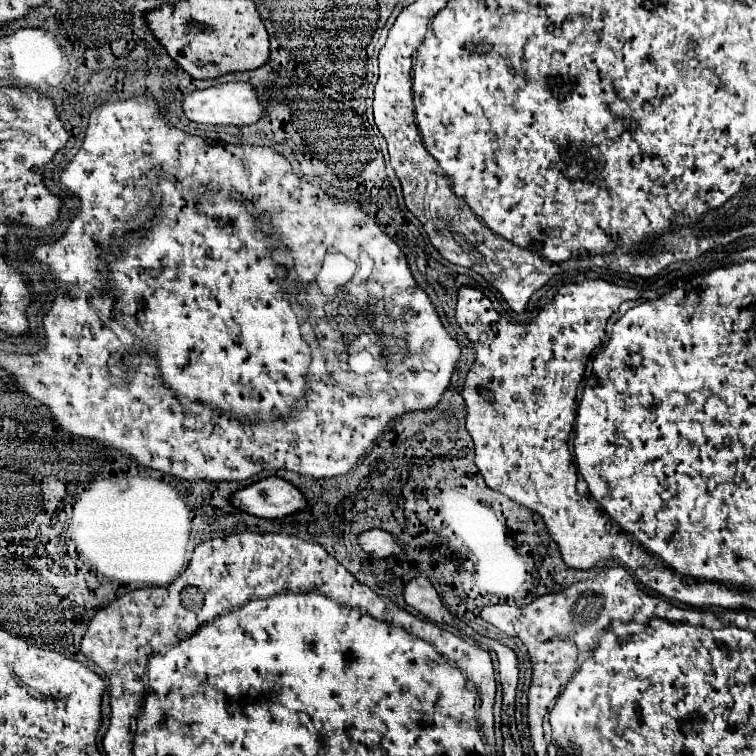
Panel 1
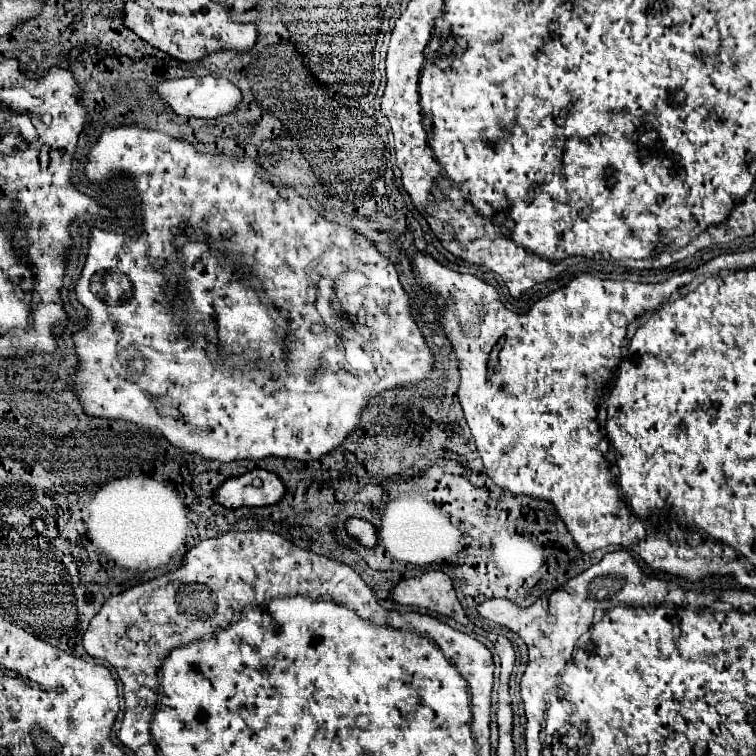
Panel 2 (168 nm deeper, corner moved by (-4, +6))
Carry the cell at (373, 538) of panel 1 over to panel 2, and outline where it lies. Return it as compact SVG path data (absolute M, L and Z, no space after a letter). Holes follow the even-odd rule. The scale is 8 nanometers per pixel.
M349 518L345 522L345 530L351 538L355 538L359 544L367 546L367 548L375 548L377 546L377 530L373 524L369 524L367 520L361 518Z

